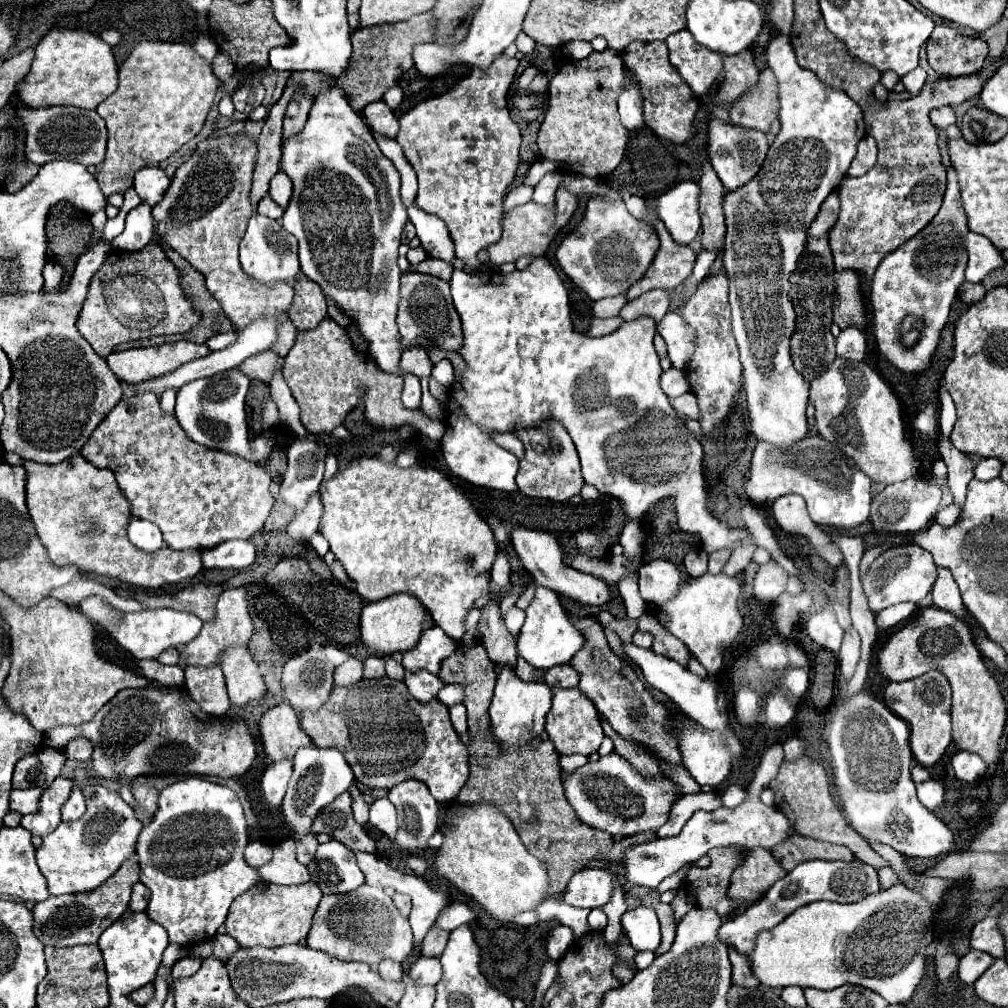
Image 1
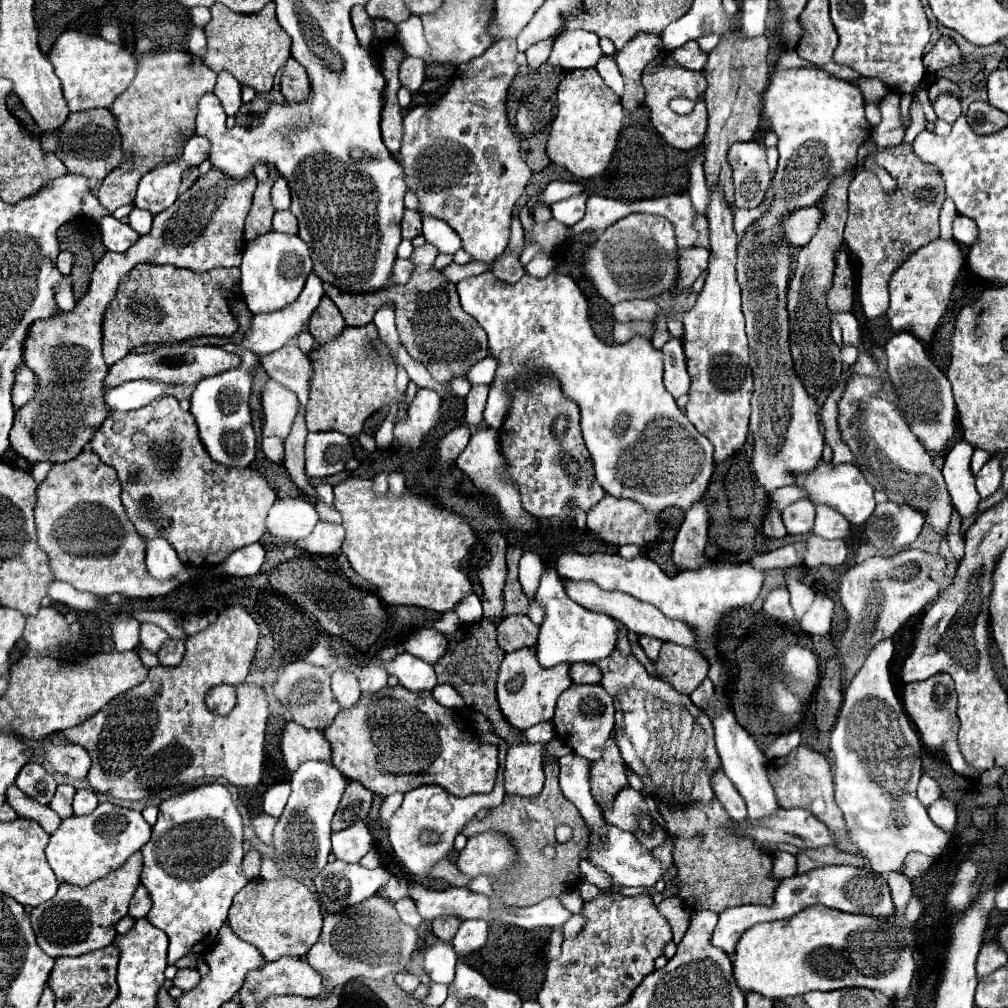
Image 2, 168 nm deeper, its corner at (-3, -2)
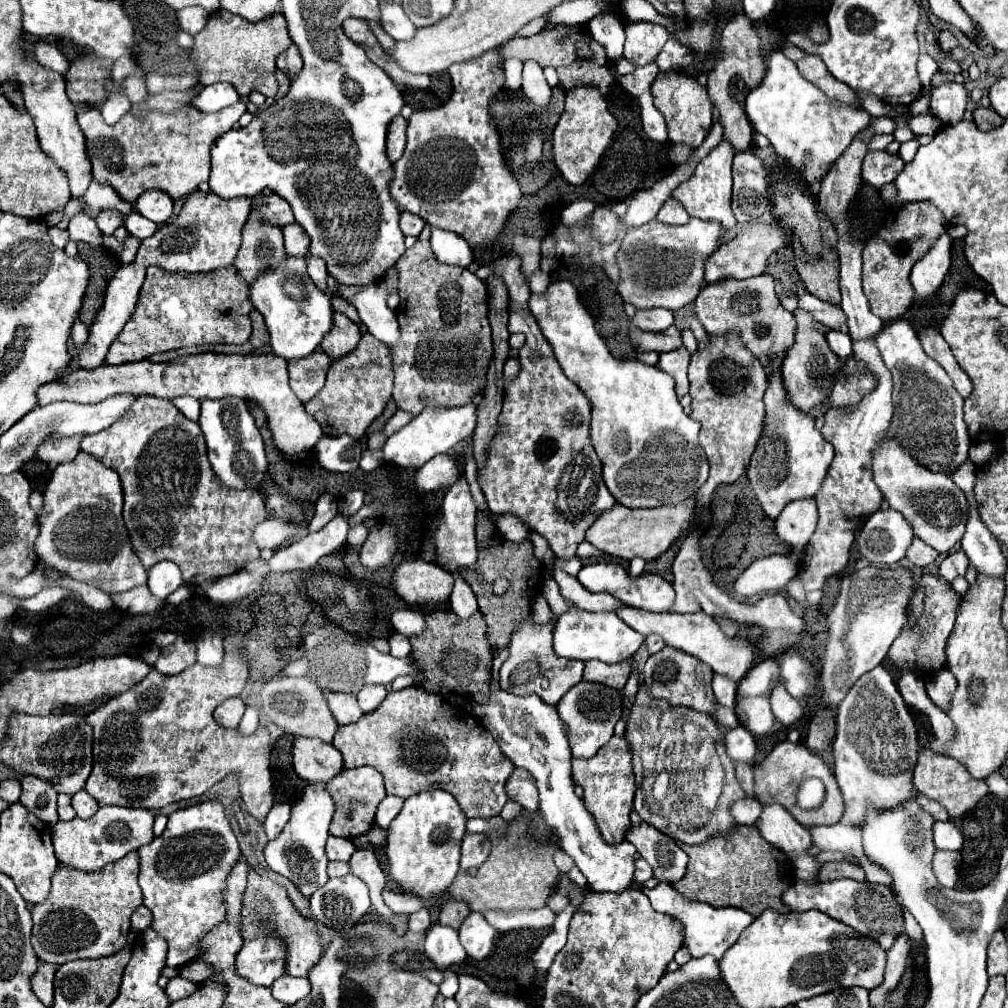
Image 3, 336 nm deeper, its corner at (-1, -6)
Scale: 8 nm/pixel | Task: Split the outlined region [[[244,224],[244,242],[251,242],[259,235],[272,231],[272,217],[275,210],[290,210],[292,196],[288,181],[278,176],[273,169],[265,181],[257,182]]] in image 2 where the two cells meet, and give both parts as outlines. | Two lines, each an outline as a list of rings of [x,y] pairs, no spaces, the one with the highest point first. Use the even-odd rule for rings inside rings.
[[[270,169],[269,177],[265,181],[257,182],[257,189],[254,191],[252,205],[244,224],[244,242],[251,242],[259,235],[272,231],[272,217],[275,214],[275,207],[271,202],[270,193],[277,176],[277,172]]]
[[[277,176],[275,184],[271,188],[270,197],[275,210],[290,210],[291,191],[288,181],[283,176]]]

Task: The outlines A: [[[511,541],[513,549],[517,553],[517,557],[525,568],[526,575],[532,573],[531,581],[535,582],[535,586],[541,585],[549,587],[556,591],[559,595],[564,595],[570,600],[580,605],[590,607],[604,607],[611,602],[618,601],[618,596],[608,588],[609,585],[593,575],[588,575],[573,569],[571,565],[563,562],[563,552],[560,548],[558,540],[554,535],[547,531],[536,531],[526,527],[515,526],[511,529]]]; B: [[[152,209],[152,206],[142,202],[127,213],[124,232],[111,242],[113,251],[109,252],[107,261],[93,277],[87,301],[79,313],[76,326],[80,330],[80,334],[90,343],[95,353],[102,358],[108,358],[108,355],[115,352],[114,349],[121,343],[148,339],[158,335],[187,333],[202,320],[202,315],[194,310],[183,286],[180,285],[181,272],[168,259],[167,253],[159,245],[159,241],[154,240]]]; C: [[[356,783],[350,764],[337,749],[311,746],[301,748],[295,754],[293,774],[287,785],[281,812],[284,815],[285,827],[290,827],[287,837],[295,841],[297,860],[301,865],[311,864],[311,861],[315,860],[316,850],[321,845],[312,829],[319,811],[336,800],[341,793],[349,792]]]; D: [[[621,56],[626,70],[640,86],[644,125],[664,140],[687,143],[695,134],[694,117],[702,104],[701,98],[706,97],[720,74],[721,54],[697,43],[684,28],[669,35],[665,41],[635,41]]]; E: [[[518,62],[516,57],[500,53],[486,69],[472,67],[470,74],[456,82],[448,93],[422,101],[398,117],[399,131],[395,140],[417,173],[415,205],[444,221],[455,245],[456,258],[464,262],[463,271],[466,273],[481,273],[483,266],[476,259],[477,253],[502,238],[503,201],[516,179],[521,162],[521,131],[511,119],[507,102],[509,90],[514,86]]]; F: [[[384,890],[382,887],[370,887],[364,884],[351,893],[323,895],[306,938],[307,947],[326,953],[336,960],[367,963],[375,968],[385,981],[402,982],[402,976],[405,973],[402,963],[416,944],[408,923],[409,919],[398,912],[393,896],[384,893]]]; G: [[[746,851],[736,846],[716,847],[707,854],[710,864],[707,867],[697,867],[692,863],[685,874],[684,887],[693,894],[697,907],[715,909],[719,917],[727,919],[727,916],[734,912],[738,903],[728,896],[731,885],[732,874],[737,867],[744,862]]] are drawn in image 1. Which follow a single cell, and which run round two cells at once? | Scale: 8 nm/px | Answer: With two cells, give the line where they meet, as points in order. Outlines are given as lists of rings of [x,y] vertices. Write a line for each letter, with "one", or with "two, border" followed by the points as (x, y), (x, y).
A: one
B: two, border (154, 240), (139, 250), (128, 251), (117, 248), (113, 250)
C: one
D: two, border (665, 41), (669, 62), (679, 72), (681, 78), (693, 93), (700, 98)
E: one
F: two, border (401, 964), (396, 960), (385, 958), (376, 968)
G: one

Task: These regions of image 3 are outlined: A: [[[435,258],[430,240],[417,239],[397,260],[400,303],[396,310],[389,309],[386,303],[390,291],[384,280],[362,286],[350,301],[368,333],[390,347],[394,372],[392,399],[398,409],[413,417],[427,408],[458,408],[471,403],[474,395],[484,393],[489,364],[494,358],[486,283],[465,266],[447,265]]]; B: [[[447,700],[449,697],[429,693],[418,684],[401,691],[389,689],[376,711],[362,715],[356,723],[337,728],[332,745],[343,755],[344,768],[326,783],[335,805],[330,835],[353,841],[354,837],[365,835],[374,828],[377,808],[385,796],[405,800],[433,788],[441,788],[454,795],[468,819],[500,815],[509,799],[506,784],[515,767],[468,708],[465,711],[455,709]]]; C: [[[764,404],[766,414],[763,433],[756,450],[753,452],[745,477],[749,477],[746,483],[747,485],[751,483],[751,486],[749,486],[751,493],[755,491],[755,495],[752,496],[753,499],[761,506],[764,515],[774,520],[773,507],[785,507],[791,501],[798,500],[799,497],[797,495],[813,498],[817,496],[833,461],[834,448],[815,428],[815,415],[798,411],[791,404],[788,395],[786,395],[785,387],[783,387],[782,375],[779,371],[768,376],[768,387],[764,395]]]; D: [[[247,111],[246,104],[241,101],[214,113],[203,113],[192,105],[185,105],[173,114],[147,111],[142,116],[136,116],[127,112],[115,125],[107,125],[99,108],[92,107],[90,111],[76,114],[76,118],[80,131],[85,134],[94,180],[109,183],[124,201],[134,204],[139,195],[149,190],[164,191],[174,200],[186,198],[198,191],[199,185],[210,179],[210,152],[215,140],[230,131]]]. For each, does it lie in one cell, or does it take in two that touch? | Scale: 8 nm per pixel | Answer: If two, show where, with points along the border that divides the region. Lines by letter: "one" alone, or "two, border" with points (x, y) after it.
A: two, border (396, 310), (395, 315), (399, 327), (399, 336), (391, 349)
B: two, border (343, 768), (354, 768), (364, 765), (372, 766), (382, 776), (387, 795)
C: one
D: one

